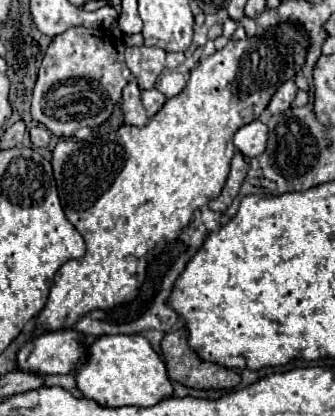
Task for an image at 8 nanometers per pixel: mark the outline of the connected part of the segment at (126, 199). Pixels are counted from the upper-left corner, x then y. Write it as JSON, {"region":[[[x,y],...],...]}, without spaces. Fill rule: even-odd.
{"region":[[[280,24],[270,28],[266,34],[254,36],[254,38],[246,38],[246,40],[230,40],[222,50],[214,52],[212,56],[204,58],[192,72],[190,72],[190,80],[186,84],[186,88],[174,96],[168,98],[168,102],[162,106],[162,110],[146,124],[146,126],[130,126],[124,124],[118,130],[110,132],[104,138],[94,138],[92,142],[80,142],[80,140],[60,140],[54,150],[52,150],[52,170],[54,170],[54,180],[56,180],[56,188],[58,188],[58,196],[64,208],[66,218],[74,224],[74,228],[82,234],[84,242],[86,242],[86,254],[80,260],[68,260],[66,264],[60,266],[60,270],[54,276],[54,286],[50,290],[48,302],[42,308],[42,312],[38,314],[38,328],[44,332],[52,332],[52,330],[64,330],[64,328],[72,328],[72,324],[76,324],[84,314],[92,312],[92,310],[108,310],[112,306],[130,302],[132,298],[136,298],[138,288],[146,278],[146,266],[152,260],[152,250],[164,242],[170,243],[178,239],[182,228],[186,228],[192,220],[192,214],[202,208],[204,204],[212,202],[214,198],[218,198],[218,194],[222,192],[228,172],[230,172],[230,160],[234,156],[234,144],[232,144],[232,136],[236,134],[238,128],[250,124],[252,120],[256,120],[260,116],[260,112],[268,106],[268,100],[272,98],[272,94],[278,90],[278,86],[286,80],[292,80],[296,76],[296,72],[302,68],[304,58],[306,58],[306,50],[308,50],[308,38],[304,36],[304,32],[292,24]]]}

